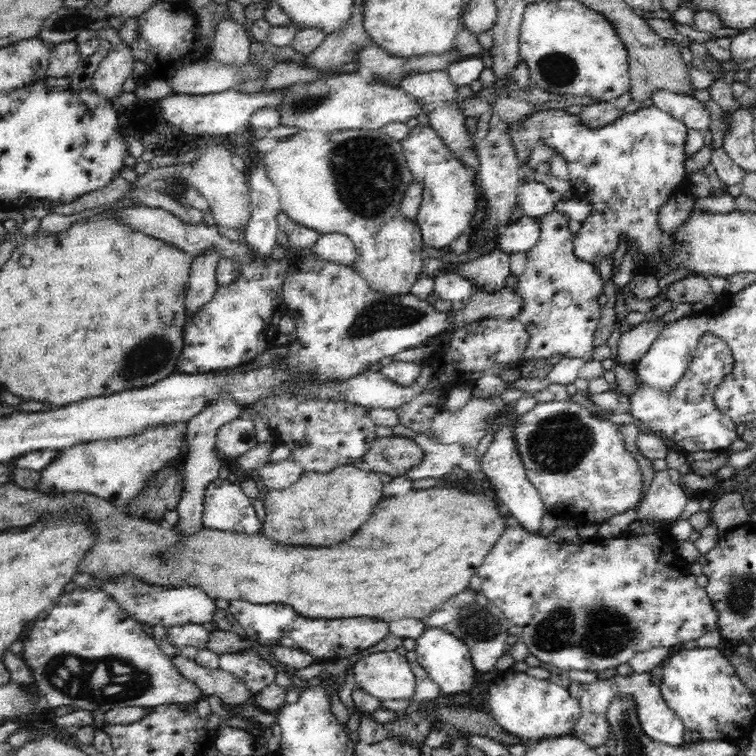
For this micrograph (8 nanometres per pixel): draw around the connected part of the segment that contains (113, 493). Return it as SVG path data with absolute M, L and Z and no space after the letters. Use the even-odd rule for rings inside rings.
M187 422L150 428L140 436L124 437L123 440L92 441L90 444L74 445L59 451L58 456L43 471L40 471L40 482L34 487L38 491L83 491L86 494L96 494L100 498L108 498L108 502L116 502L116 506L128 506L140 490L145 486L145 480L152 478L161 467L182 454L186 442Z

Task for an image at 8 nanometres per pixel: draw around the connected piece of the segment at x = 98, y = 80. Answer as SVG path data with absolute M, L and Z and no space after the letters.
M122 42L118 47L112 47L94 74L92 88L111 101L119 98L126 79L133 74L135 61L133 48L128 44Z

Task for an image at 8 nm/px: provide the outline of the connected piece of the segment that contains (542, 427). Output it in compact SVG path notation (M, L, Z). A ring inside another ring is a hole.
M575 401L539 402L515 422L513 439L520 458L523 459L527 479L540 493L545 508L554 510L561 518L569 518L580 523L597 524L608 522L612 516L639 506L642 495L642 472L636 458L624 447L618 425L600 417Z

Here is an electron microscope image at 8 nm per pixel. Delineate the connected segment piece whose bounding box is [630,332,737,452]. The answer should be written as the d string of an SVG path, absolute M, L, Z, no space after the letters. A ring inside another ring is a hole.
M712 332L703 334L697 340L695 353L684 376L674 383L672 389L658 389L637 381L630 396L630 412L634 418L646 422L652 430L674 438L684 452L694 450L726 451L737 439L736 424L720 411L713 398L716 387L730 374L734 357L722 337Z

